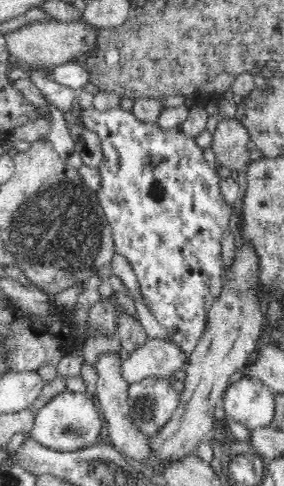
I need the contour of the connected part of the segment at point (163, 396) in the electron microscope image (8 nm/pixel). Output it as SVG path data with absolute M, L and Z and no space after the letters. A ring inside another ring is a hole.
M145 377L128 385L132 422L147 437L154 435L178 409L180 394L168 379Z

